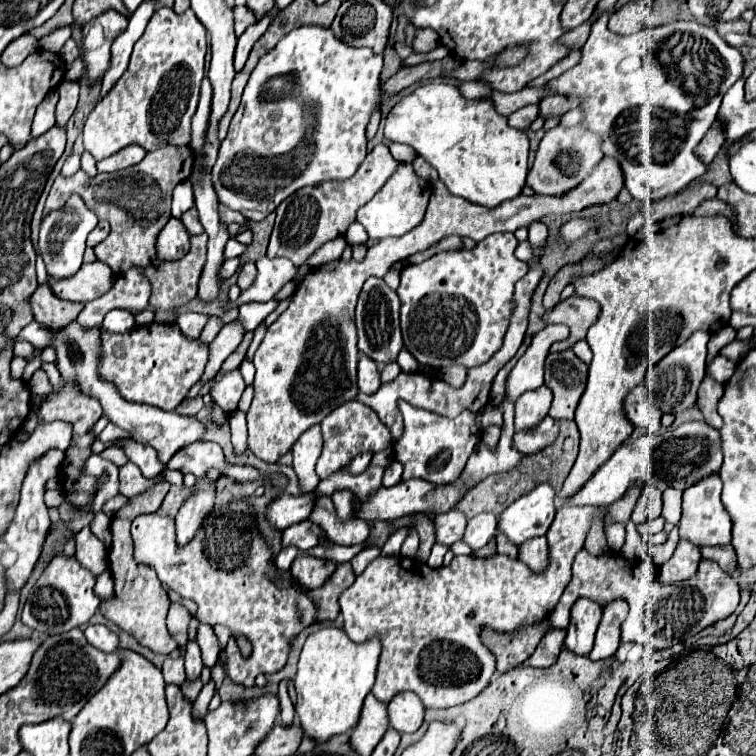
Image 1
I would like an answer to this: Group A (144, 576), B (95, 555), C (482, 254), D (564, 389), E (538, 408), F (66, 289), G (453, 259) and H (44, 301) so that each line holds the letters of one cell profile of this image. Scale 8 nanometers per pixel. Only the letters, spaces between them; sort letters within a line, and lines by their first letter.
A
B
C G
D
E
F
H

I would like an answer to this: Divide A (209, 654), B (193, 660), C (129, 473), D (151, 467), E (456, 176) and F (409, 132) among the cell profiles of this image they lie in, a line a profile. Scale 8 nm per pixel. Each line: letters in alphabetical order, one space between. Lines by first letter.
A
B
C
D
E F

